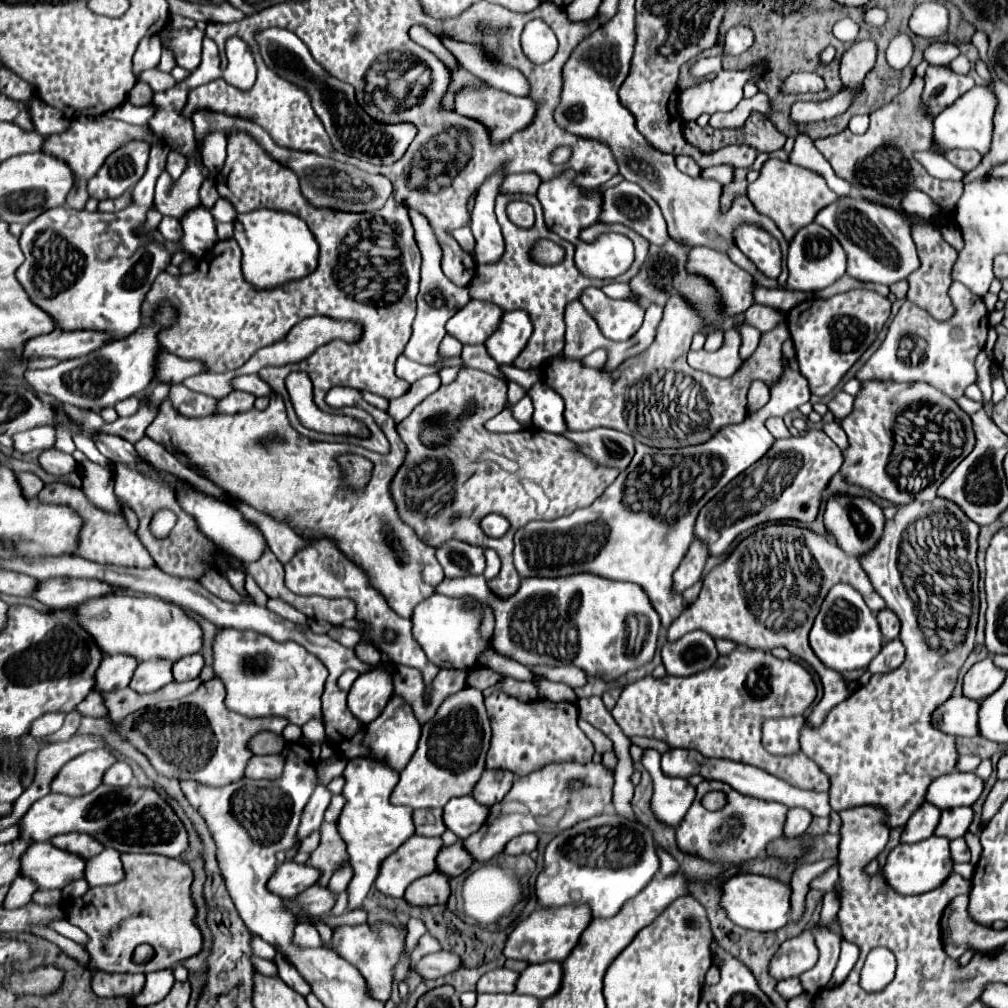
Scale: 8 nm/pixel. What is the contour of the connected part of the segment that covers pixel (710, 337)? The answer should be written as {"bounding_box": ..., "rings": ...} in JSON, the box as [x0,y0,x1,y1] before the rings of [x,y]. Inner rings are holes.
{"bounding_box":[705,330,723,352],"rings":[[[711,330],[711,332],[707,334],[707,342],[705,342],[705,350],[713,352],[713,350],[717,350],[717,348],[719,348],[721,344],[723,344],[723,332],[721,332],[721,330]]]}

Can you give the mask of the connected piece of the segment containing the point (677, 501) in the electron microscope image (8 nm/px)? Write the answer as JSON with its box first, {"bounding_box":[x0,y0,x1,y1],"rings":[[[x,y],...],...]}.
{"bounding_box":[515,368,809,628],"rings":[[[785,368],[783,378],[775,384],[775,392],[771,392],[771,400],[765,408],[755,414],[749,414],[739,424],[723,426],[711,440],[699,446],[687,446],[679,450],[657,450],[645,444],[635,444],[635,456],[631,464],[617,476],[617,480],[587,508],[579,508],[569,516],[545,522],[533,520],[515,532],[515,568],[521,578],[543,576],[543,578],[559,578],[571,576],[579,572],[593,572],[595,576],[603,576],[609,580],[623,580],[635,582],[645,588],[655,612],[661,618],[661,626],[669,628],[673,620],[681,616],[685,610],[683,594],[675,594],[671,588],[671,574],[681,564],[689,544],[695,538],[695,520],[699,510],[719,494],[735,476],[747,470],[753,462],[757,462],[775,442],[771,432],[765,428],[765,420],[769,416],[785,416],[787,413],[799,408],[801,404],[809,402],[809,386],[807,380],[791,370]]]}

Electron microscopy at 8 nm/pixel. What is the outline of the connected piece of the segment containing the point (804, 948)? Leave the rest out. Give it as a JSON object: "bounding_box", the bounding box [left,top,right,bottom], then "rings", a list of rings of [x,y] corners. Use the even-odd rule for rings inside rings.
{"bounding_box":[769,930,819,982],"rings":[[[805,930],[803,934],[791,940],[785,940],[779,946],[779,952],[775,952],[775,956],[771,958],[769,972],[777,982],[787,980],[813,968],[817,962],[817,956],[819,952],[813,942],[813,936],[809,930]]]}

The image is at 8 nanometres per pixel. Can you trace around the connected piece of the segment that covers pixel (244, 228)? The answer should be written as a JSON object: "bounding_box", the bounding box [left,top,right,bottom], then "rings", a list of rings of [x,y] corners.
{"bounding_box":[235,210,319,290],"rings":[[[253,210],[249,214],[239,214],[235,220],[235,234],[239,248],[243,250],[241,270],[243,278],[257,290],[271,290],[283,286],[291,280],[299,280],[317,268],[319,244],[307,224],[289,212],[279,210]]]}

